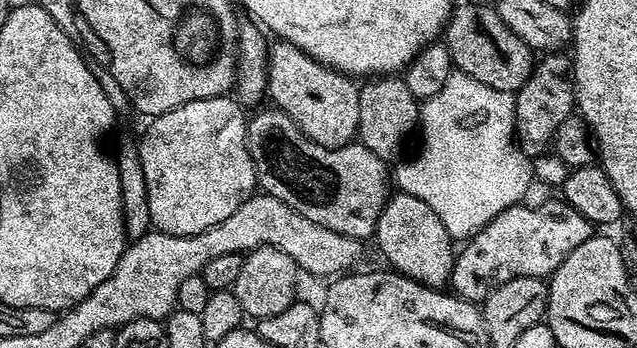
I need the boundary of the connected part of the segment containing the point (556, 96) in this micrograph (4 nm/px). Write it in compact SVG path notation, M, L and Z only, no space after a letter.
M545 53L533 64L533 72L515 93L517 146L523 154L536 157L553 146L555 129L575 111L575 92L571 82L571 59L565 53Z

